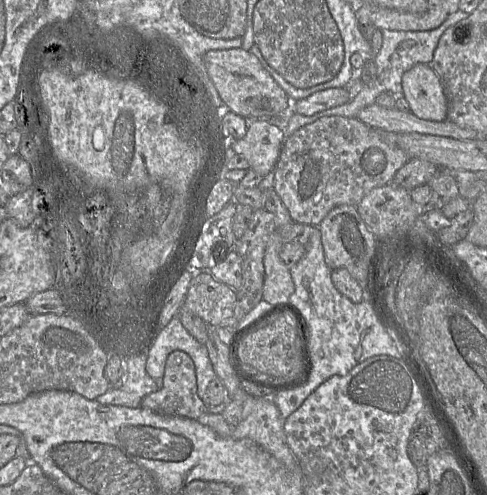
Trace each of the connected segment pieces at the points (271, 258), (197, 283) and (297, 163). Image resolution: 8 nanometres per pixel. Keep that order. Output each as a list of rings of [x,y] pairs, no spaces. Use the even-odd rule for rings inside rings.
[[[277,229],[271,235],[264,256],[263,300],[277,308],[290,302],[295,285],[290,268],[280,258],[284,242]]]
[[[209,271],[197,272],[190,282],[184,301],[184,307],[200,317],[209,326],[223,329],[223,323],[234,314],[237,292],[228,285],[218,281]]]
[[[326,116],[285,139],[275,167],[274,189],[292,220],[319,226],[334,207],[357,206],[369,191],[391,183],[409,157],[383,140],[383,131],[357,117]]]

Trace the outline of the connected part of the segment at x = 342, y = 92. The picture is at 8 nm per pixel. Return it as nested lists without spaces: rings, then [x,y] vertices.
[[[328,88],[318,91],[307,98],[292,101],[292,110],[296,113],[311,116],[318,112],[343,105],[351,98],[347,88]]]

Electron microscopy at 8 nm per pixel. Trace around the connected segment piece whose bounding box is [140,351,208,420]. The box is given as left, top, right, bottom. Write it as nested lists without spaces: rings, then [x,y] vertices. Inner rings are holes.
[[[173,351],[169,354],[162,387],[145,396],[140,407],[158,414],[195,420],[208,412],[197,394],[195,365],[186,352]]]

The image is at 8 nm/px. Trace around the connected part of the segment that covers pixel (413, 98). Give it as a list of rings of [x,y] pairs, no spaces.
[[[417,64],[402,76],[403,95],[410,112],[423,120],[447,119],[447,98],[442,83],[429,64]]]

